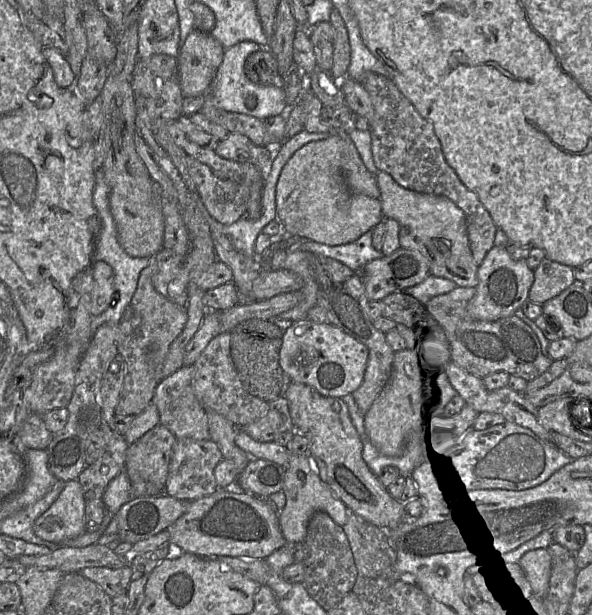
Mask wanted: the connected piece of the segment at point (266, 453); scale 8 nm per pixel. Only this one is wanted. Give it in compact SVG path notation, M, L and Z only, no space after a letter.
M238 428L235 436L236 445L248 453L251 458L265 459L275 462L284 468L289 463L291 452L287 447L275 442L259 442L251 438L244 430Z

